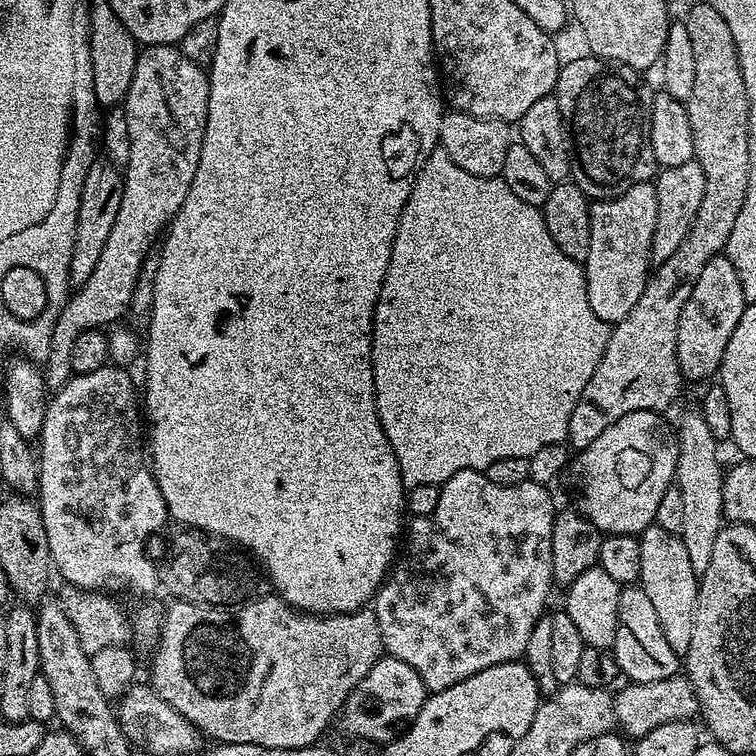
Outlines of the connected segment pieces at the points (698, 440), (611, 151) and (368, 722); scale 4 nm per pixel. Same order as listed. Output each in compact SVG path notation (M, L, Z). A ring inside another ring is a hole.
M692 410L681 418L676 428L678 442L678 466L676 467L675 487L682 490L683 521L680 541L686 546L686 554L690 554L690 566L694 566L697 574L710 566L710 554L714 550L714 541L725 523L722 506L722 486L725 469L720 468L720 456L716 453L718 441L710 428L706 426L706 418L702 418L699 410Z
M583 54L577 60L561 63L560 73L556 79L556 87L554 95L558 102L558 110L562 110L562 118L564 125L568 127L568 139L572 150L572 174L570 177L571 183L579 186L584 191L585 196L589 201L595 202L598 200L609 200L615 196L621 196L626 190L630 190L630 186L638 186L639 184L647 184L653 179L654 173L657 171L658 165L654 154L650 150L650 118L652 117L652 97L653 93L648 92L648 88L644 85L644 76L641 73L634 71L632 68L627 68L621 64L613 64L607 60L601 60L598 56L591 54Z
M387 654L354 686L347 702L338 717L338 728L345 732L345 737L365 736L377 740L381 746L387 746L415 720L424 709L426 689L418 670L414 666L406 666L398 658Z

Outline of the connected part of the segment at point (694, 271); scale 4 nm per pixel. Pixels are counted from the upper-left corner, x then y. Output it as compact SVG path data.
M706 2L694 5L683 23L690 34L690 47L694 50L694 90L686 103L690 134L694 136L694 158L698 166L702 166L702 174L706 176L702 206L698 206L698 214L694 214L690 234L682 238L682 246L678 246L678 250L674 250L670 258L655 265L654 271L649 275L648 285L642 290L642 298L638 298L634 310L630 310L630 314L626 314L626 318L622 318L617 324L611 325L606 350L598 362L598 370L594 370L594 378L586 382L586 390L582 390L574 406L574 414L570 414L567 443L576 450L590 446L590 442L594 442L594 438L598 438L598 434L602 434L606 426L614 426L614 422L618 422L618 418L626 414L638 410L663 413L664 408L675 402L676 395L680 392L680 384L682 385L678 366L678 318L682 318L682 306L686 306L686 298L690 298L690 290L694 282L698 282L698 274L702 274L706 262L727 249L730 230L734 230L738 210L742 210L742 202L746 198L746 186L750 182L748 99L746 82L742 82L734 34L730 34L726 18L722 18L722 14L718 14L718 10L714 10L714 6Z

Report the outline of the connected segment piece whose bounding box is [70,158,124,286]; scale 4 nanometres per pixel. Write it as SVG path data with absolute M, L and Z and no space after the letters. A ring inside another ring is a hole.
M107 158L93 160L90 170L86 170L86 178L82 182L82 194L78 206L78 218L74 230L74 250L70 254L70 278L72 284L79 286L94 274L94 265L102 255L102 246L106 246L106 237L114 226L114 218L118 218L118 206L122 206L124 193L124 173Z

